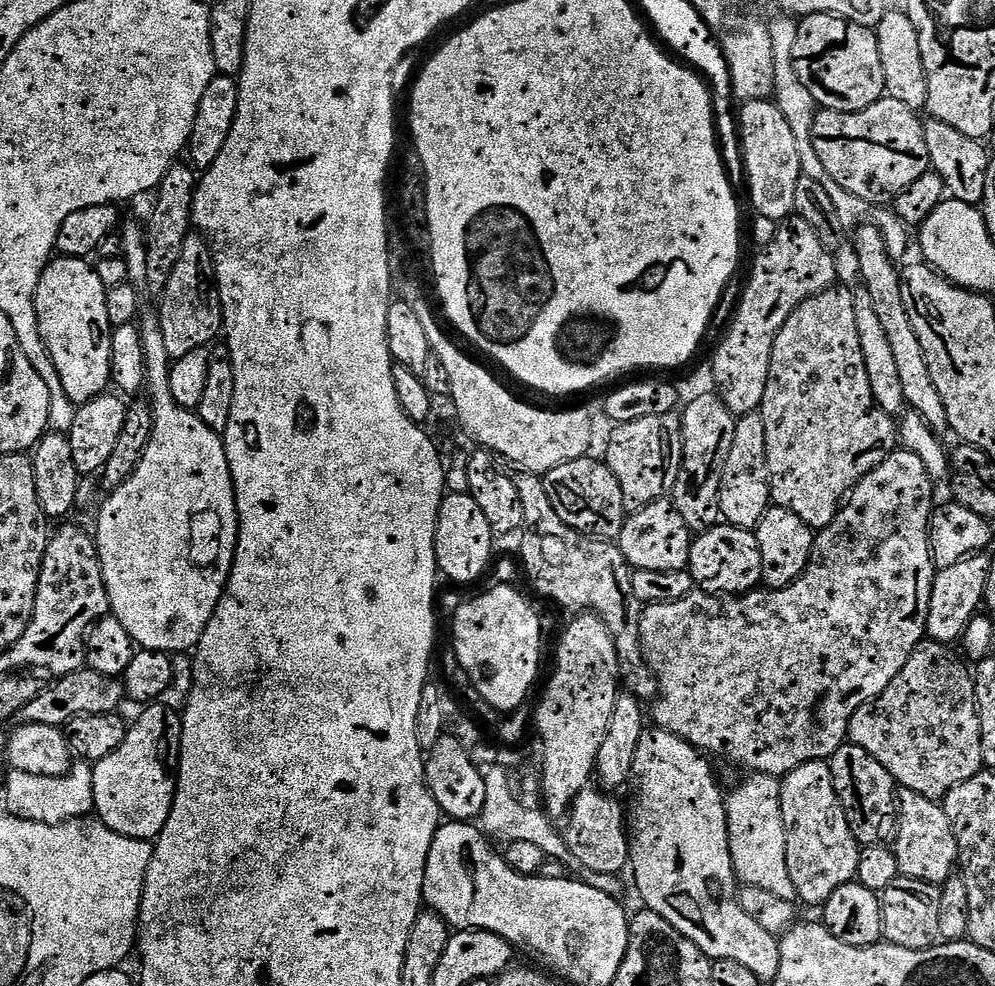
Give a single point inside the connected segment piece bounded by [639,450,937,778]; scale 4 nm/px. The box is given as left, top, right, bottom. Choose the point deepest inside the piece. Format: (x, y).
(770, 679)

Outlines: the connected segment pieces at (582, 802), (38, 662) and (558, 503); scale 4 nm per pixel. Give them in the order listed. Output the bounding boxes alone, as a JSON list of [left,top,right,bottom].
[[566,790,630,875],[2,524,111,678],[543,458,626,541]]

